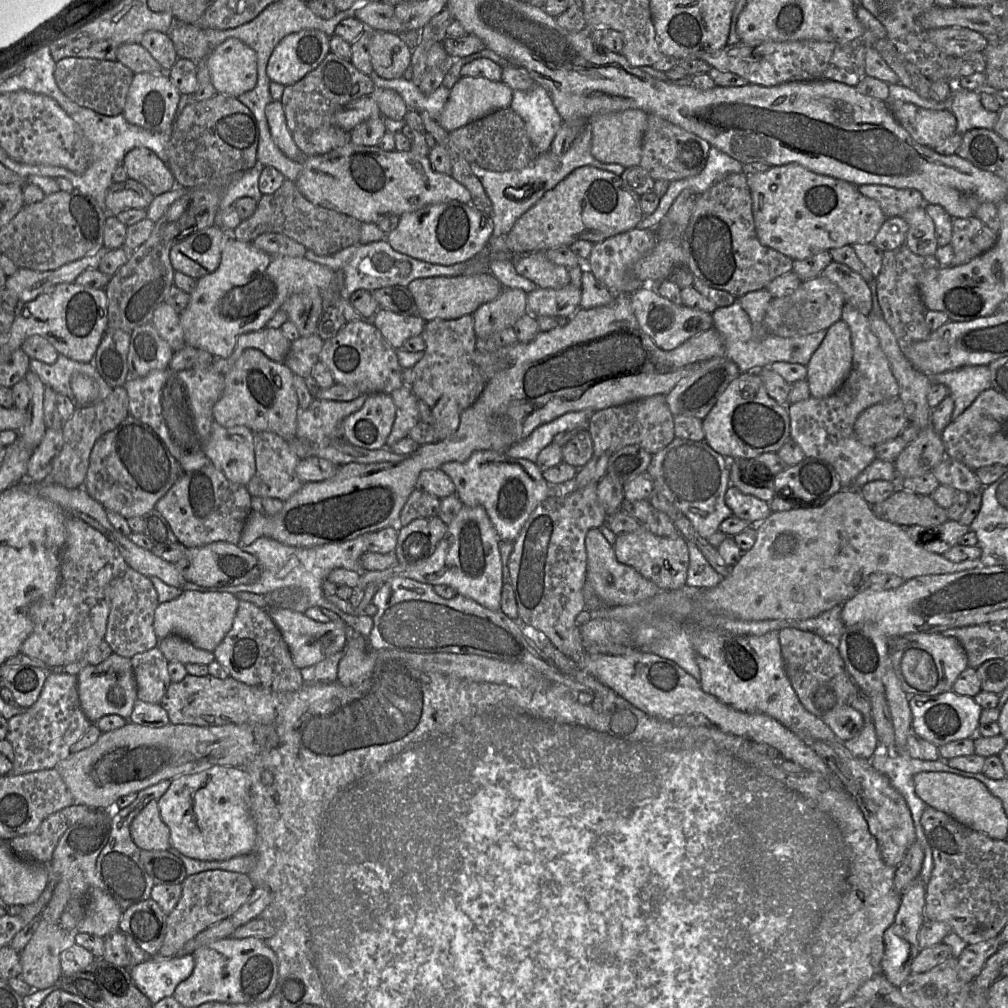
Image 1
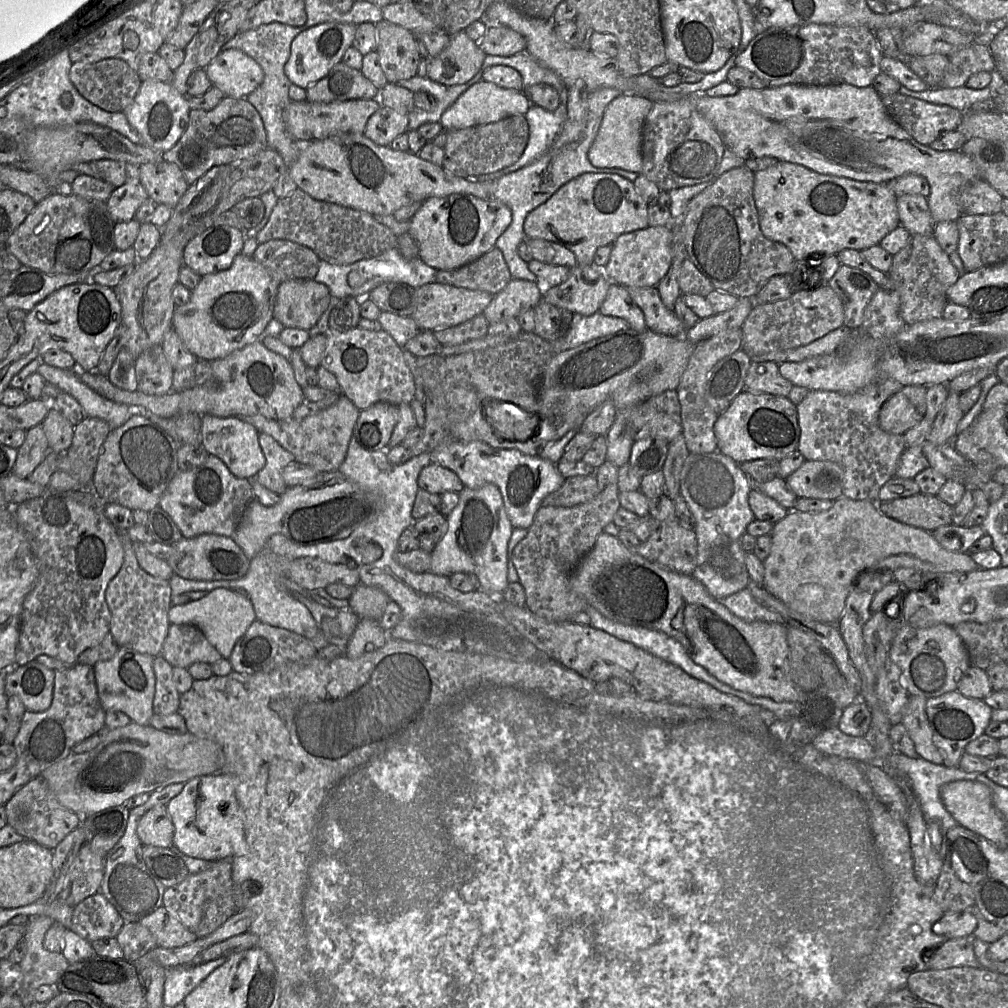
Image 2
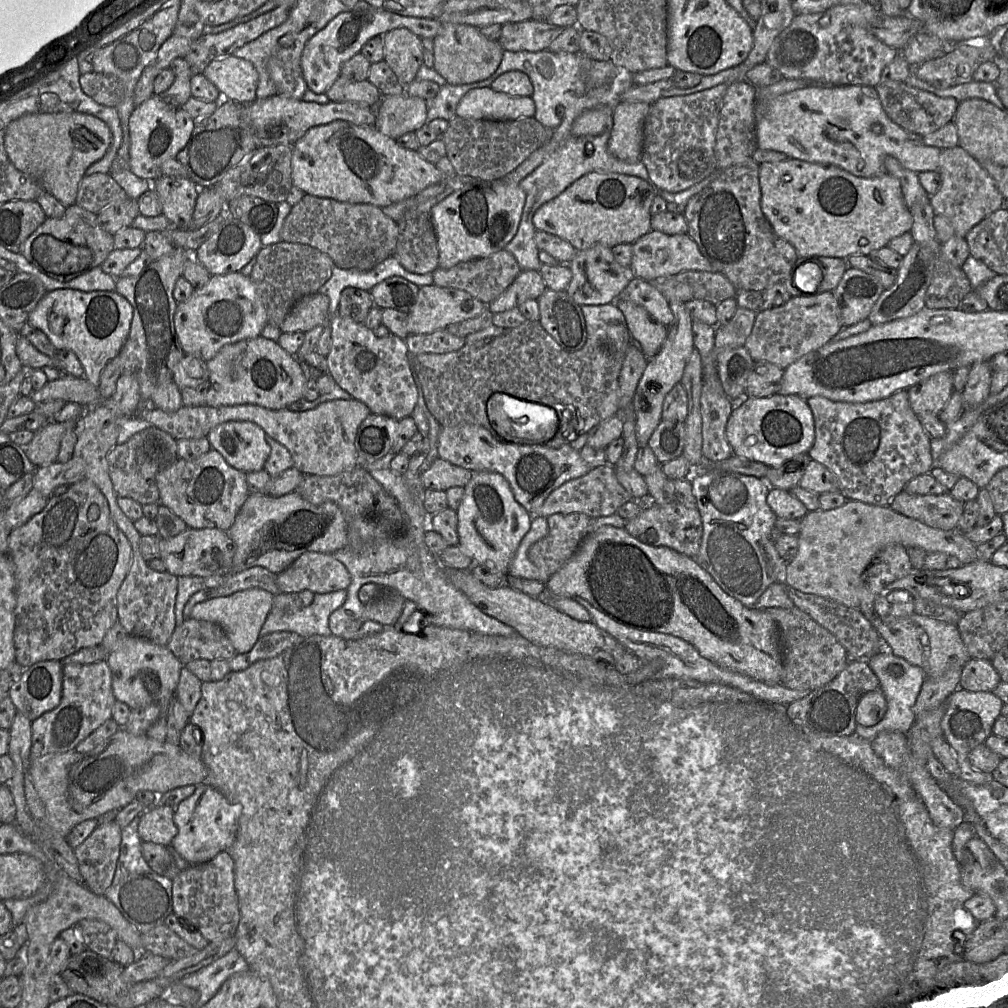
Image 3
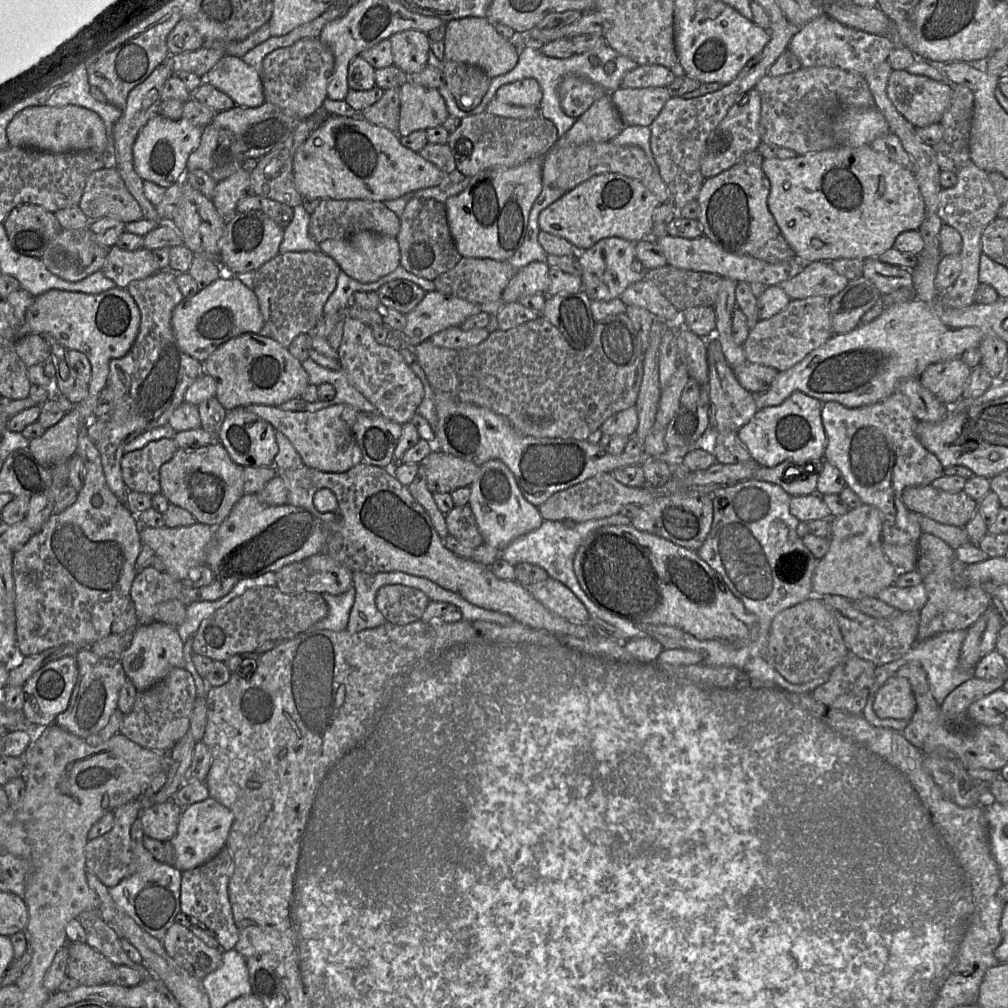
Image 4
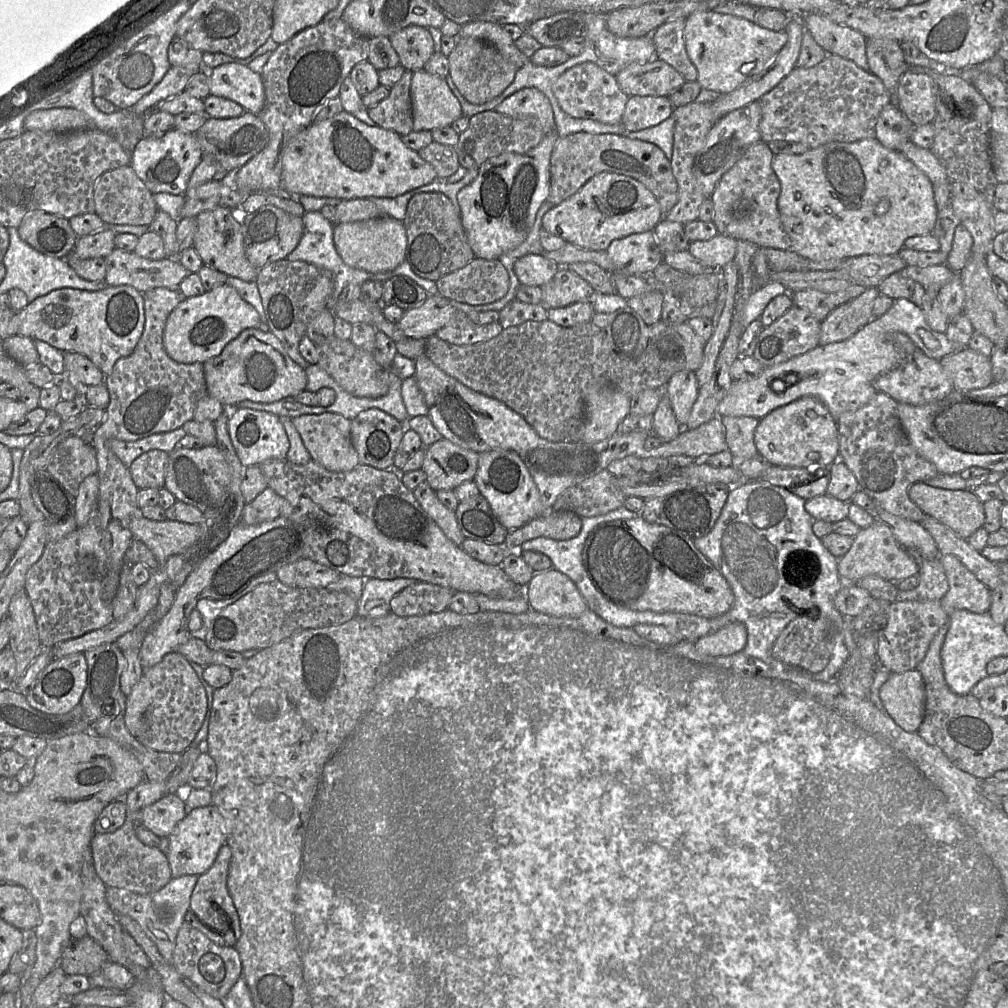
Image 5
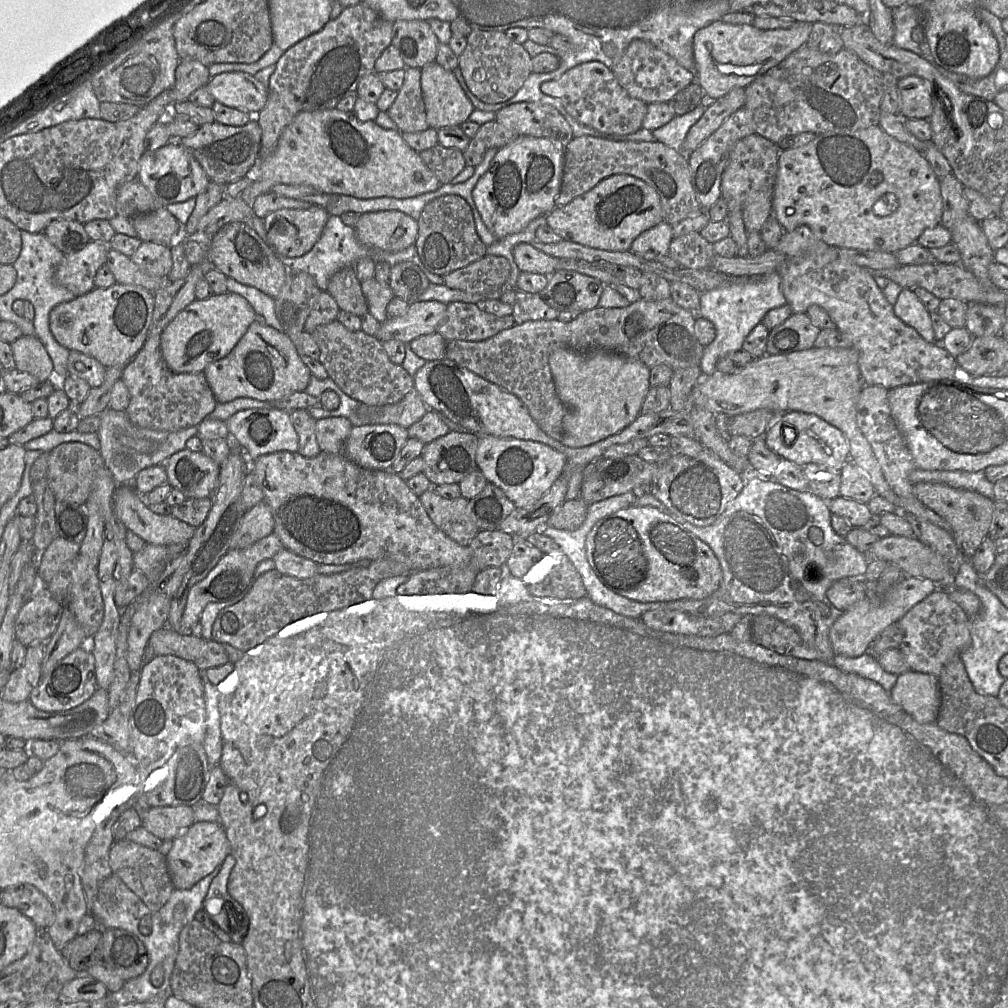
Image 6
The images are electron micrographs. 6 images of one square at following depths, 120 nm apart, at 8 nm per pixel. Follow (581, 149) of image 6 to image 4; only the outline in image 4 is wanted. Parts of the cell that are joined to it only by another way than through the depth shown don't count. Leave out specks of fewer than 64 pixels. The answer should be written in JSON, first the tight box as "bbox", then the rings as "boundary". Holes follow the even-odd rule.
{"bbox":[542,141,668,203],"boundary":[[[612,141],[589,142],[577,146],[555,145],[543,157],[542,181],[544,185],[569,192],[577,185],[603,173],[619,173],[640,181],[660,203],[668,201],[668,189],[657,167],[649,162],[644,150],[638,146],[620,146]]]}

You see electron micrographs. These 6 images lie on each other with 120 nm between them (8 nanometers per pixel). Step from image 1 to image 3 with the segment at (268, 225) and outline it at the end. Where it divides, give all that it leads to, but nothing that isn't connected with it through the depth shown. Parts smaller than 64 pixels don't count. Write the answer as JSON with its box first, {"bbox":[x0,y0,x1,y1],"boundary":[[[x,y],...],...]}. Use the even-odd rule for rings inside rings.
{"bbox":[280,194,398,270],"boundary":[[[305,194],[285,218],[280,237],[283,242],[307,244],[326,253],[336,267],[369,270],[393,256],[398,223],[374,205],[352,204]]]}

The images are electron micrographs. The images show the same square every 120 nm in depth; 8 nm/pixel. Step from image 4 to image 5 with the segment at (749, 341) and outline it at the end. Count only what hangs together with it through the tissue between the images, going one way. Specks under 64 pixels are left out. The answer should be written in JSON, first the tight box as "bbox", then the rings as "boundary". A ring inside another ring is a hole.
{"bbox":[752,305,821,367],"boundary":[[[793,305],[771,325],[764,327],[756,339],[752,357],[764,367],[774,366],[815,349],[819,345],[821,321],[808,311]]]}

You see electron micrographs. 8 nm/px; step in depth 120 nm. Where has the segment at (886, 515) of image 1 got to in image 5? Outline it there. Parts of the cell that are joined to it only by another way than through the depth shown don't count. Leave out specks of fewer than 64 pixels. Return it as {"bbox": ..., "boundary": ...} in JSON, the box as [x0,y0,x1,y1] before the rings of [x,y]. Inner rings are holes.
{"bbox":[908,482,984,541],"boundary":[[[916,482],[909,487],[908,495],[926,516],[948,526],[966,541],[984,525],[984,503],[971,490],[948,490]]]}

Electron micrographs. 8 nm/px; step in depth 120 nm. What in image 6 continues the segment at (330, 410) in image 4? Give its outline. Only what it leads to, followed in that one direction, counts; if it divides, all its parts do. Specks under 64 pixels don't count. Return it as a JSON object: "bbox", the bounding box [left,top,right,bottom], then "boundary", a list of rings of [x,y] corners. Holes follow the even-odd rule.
{"bbox":[316,417,352,454],"boundary":[[[345,417],[322,418],[316,421],[316,439],[322,452],[346,454],[352,423]]]}

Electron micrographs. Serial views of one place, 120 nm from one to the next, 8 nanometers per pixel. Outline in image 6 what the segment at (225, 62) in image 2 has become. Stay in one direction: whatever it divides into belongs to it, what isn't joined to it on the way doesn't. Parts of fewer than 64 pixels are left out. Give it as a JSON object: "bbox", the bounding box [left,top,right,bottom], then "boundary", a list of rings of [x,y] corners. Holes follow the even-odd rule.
{"bbox":[207,73,268,121],"boundary":[[[248,73],[218,74],[211,77],[207,88],[216,102],[248,112],[251,120],[257,121],[257,115],[267,104],[268,88]]]}

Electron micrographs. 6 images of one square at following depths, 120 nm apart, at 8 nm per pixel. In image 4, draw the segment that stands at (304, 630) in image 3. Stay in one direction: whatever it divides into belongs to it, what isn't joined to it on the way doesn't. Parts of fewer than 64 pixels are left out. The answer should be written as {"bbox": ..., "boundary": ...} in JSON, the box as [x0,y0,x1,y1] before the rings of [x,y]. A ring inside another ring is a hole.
{"bbox":[308,586,355,632],"boundary":[[[351,586],[347,591],[338,595],[321,594],[321,596],[328,605],[328,613],[308,631],[333,630],[338,632],[345,630],[355,601],[354,587]]]}

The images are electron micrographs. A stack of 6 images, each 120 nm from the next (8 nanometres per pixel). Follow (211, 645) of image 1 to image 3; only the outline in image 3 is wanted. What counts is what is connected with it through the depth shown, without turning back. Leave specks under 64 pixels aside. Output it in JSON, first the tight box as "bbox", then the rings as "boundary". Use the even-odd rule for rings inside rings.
{"bbox":[188,589,274,654],"boundary":[[[248,589],[225,597],[216,597],[193,606],[188,618],[204,620],[222,627],[237,654],[248,652],[261,636],[261,628],[271,611],[274,595],[261,589]]]}

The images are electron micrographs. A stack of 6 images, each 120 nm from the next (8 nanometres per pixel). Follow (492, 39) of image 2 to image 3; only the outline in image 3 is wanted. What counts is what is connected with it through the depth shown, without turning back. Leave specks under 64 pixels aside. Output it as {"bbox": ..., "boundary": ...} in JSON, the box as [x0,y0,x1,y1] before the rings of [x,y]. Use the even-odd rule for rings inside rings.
{"bbox":[498,20,564,51],"boundary":[[[528,20],[502,25],[498,42],[504,51],[540,51],[549,46],[564,28],[547,21]]]}

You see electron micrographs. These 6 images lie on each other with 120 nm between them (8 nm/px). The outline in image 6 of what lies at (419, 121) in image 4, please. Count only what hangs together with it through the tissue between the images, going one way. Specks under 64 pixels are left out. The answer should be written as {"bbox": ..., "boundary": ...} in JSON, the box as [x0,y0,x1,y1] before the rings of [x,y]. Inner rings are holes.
{"bbox":[421,61,474,129],"boundary":[[[435,61],[421,68],[421,90],[426,109],[426,120],[430,128],[440,129],[460,126],[469,121],[474,105],[466,96],[453,71],[446,70]]]}

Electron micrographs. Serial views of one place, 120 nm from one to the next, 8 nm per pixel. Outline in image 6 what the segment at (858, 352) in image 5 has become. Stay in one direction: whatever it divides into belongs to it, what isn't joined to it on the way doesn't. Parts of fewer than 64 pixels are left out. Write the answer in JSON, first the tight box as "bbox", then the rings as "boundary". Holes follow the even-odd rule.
{"bbox":[683,290,936,511],"boundary":[[[902,290],[894,305],[894,313],[906,325],[914,328],[925,341],[936,343],[930,313],[913,290]],[[813,347],[809,350],[783,356],[764,355],[761,358],[753,359],[739,373],[722,374],[715,372],[711,376],[703,378],[692,389],[688,399],[685,401],[683,410],[688,411],[690,414],[692,406],[699,406],[715,415],[726,415],[728,417],[756,410],[769,410],[780,414],[791,411],[814,414],[838,428],[844,434],[849,443],[849,460],[853,461],[867,474],[876,494],[893,504],[897,511],[904,511],[900,505],[900,498],[886,482],[870,444],[857,425],[857,401],[864,386],[859,367],[859,354],[855,348],[818,349]]]}

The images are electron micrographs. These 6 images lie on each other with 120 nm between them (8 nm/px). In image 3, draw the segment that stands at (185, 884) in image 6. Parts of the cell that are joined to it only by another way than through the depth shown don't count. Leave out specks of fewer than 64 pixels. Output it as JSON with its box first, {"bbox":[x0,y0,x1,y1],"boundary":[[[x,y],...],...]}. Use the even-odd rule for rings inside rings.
{"bbox":[171,783,238,865],"boundary":[[[206,783],[198,784],[194,793],[175,807],[173,819],[177,835],[171,846],[189,865],[204,864],[233,845],[238,818],[237,808],[220,791]]]}

